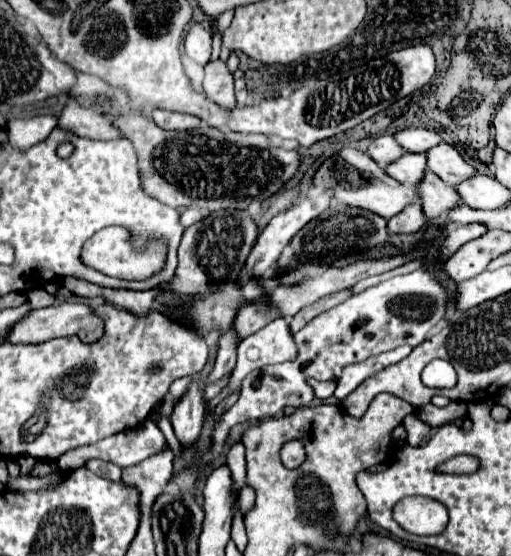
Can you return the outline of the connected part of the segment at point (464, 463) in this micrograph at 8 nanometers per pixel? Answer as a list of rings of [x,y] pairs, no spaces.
[[[455,457],[447,463],[441,465],[441,471],[447,471],[447,474],[469,474],[479,467],[479,463],[473,457]]]

